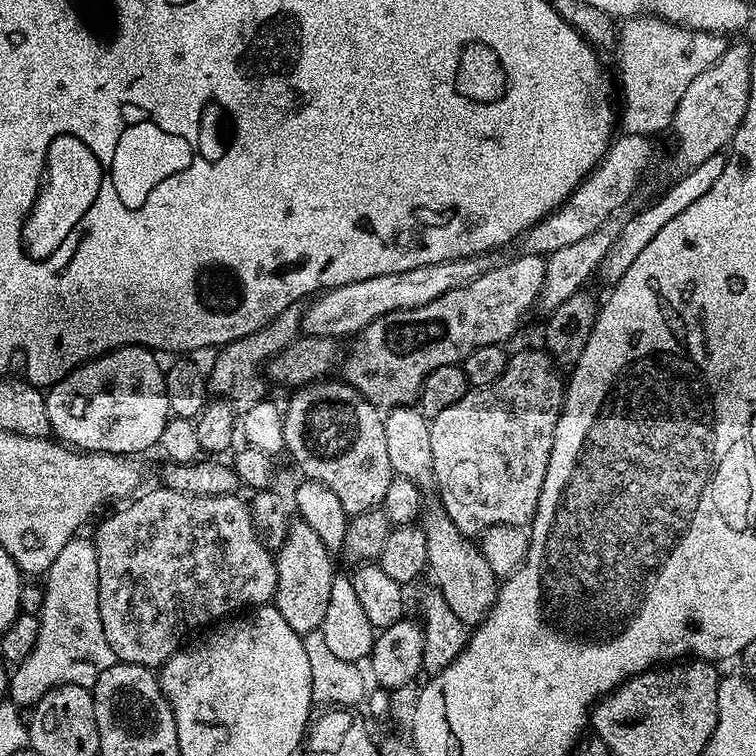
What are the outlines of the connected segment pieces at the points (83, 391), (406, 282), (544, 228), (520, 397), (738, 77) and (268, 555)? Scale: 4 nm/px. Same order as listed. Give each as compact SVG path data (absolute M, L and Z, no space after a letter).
M129 346L127 348L114 348L110 352L104 353L102 356L96 356L92 360L80 365L80 367L69 372L67 376L56 384L51 385L46 392L46 413L49 415L49 426L51 428L51 435L57 441L63 442L81 452L109 452L115 456L132 456L136 452L144 452L147 448L156 448L160 443L166 422L170 418L168 411L168 399L166 398L166 386L164 385L165 369L160 368L157 353L155 351L142 348L139 346Z
M495 255L467 256L450 262L434 262L430 266L414 266L414 270L402 270L398 274L378 274L378 278L366 278L362 282L350 282L327 289L315 297L309 308L302 312L302 328L309 336L334 336L345 338L363 333L374 318L382 318L398 310L410 310L440 298L458 286L474 282L483 272L496 267Z
M636 133L617 135L609 144L607 154L585 176L584 181L553 212L524 231L518 240L519 251L525 256L547 257L554 250L562 250L562 246L578 242L578 238L586 238L586 234L594 234L602 222L619 213L619 208L635 194L640 175L647 170L652 160L652 142L649 137Z
M537 348L513 351L498 382L481 388L469 387L466 395L458 398L454 406L446 406L442 414L431 417L430 446L434 449L435 491L440 492L439 503L444 505L446 514L463 536L476 538L490 526L499 524L524 526L536 513L542 482L546 482L546 466L550 462L554 430L564 405L566 387L565 377L552 363L552 357L547 351Z
M729 43L721 57L687 87L670 127L671 134L676 135L676 154L672 164L680 168L681 173L702 166L706 158L723 153L731 145L746 114L753 62L754 56L746 45Z
M156 486L149 492L143 492L141 491L131 502L117 507L120 509L113 516L106 517L96 528L94 543L98 562L98 610L101 611L102 630L105 631L106 642L109 644L110 650L113 651L115 659L121 664L137 664L143 668L156 670L161 664L165 664L175 652L180 651L185 641L193 635L191 632L195 628L200 628L203 624L212 626L241 610L251 610L257 606L267 605L276 594L278 570L276 569L275 555L256 532L252 521L251 507L245 501L243 504L239 500L239 495L199 496L192 493L180 493L178 490L163 486Z

